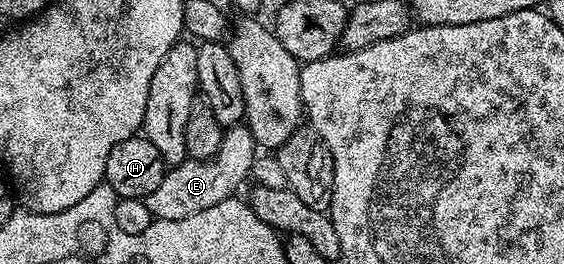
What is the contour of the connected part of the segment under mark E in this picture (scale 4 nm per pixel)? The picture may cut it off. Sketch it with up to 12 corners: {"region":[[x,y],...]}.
{"region":[[244,123],[210,160],[168,169],[144,202],[154,220],[191,218],[230,199],[255,159]]}

